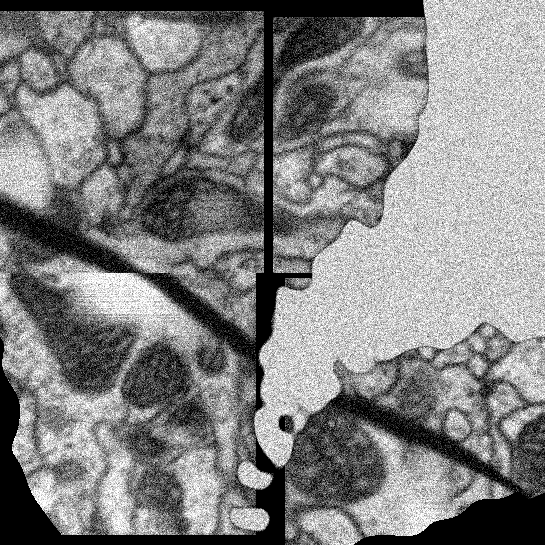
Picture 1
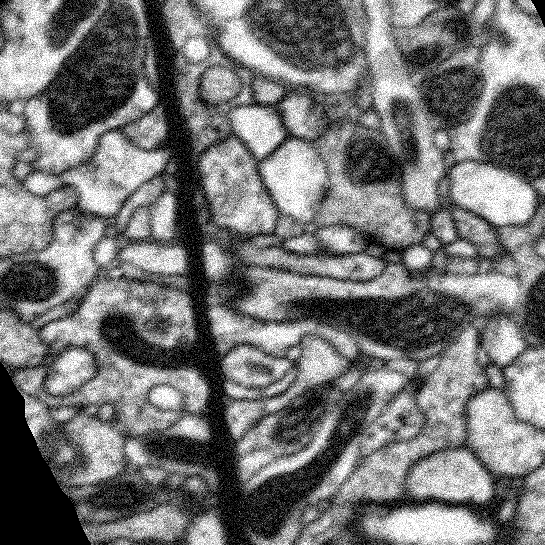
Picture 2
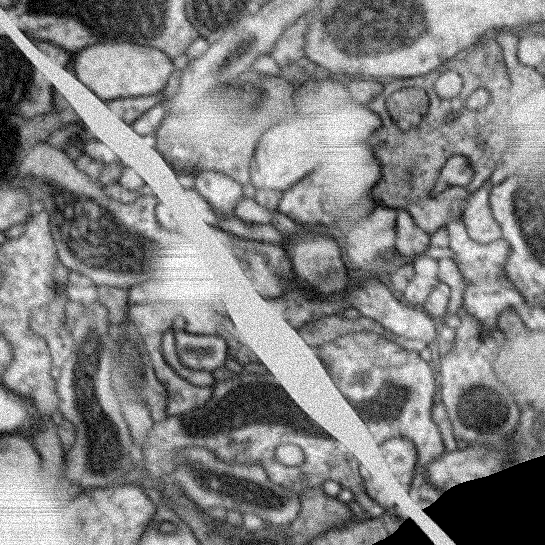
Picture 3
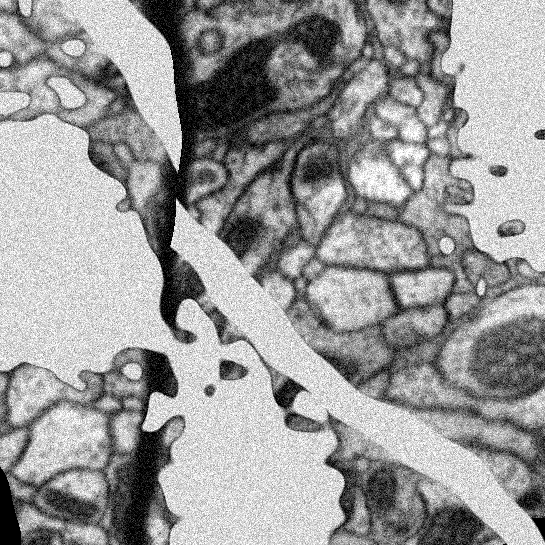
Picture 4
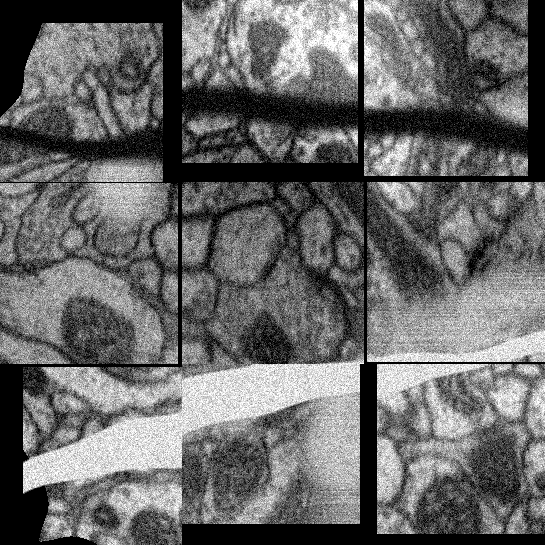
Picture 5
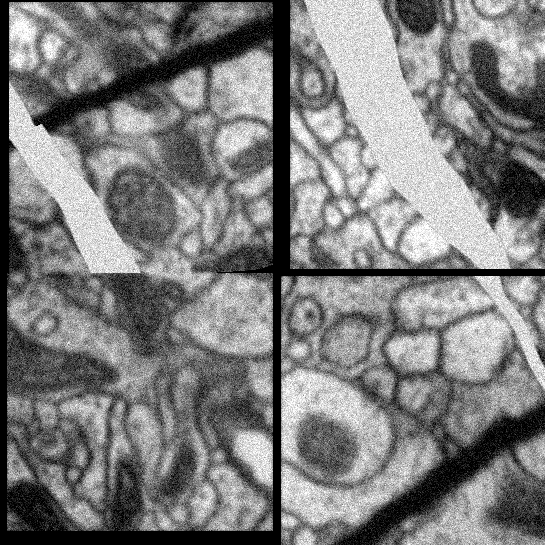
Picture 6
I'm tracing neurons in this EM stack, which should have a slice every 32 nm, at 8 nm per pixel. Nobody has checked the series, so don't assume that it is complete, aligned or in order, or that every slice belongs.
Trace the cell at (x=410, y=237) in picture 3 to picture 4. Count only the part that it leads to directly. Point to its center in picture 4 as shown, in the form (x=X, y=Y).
(x=409, y=158)

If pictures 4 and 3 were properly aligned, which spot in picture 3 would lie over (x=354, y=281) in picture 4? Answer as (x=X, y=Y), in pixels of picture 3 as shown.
(x=296, y=166)

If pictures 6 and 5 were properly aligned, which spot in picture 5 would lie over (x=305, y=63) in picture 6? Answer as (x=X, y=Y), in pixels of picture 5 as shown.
(x=126, y=44)

